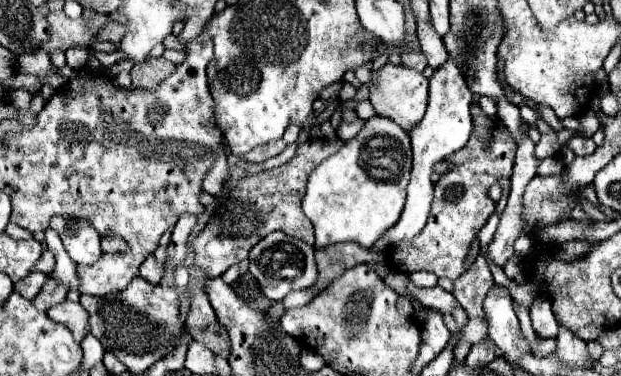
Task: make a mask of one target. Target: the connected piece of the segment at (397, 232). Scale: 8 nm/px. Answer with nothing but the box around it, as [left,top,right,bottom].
[383,59,473,243]

